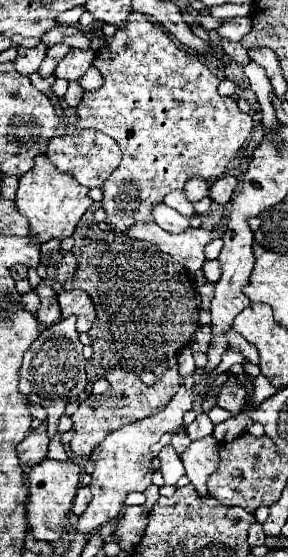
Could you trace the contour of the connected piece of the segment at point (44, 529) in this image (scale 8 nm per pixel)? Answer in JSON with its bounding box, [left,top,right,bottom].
[28,459,80,541]

